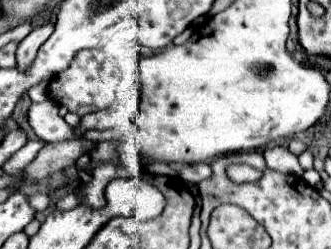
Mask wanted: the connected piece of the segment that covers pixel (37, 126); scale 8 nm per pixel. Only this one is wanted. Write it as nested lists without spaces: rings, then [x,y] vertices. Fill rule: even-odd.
[[[53,100],[43,104],[31,104],[29,108],[29,124],[35,134],[43,142],[61,142],[61,140],[77,140],[75,128],[69,126],[59,114],[59,106]]]

